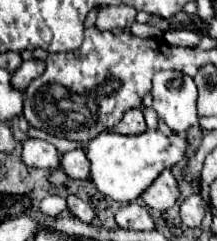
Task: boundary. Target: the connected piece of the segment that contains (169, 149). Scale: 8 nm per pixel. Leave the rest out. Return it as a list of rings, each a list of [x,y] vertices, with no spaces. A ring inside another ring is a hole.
[[[147,129],[145,133],[139,135],[117,135],[103,131],[89,143],[85,151],[91,161],[91,181],[103,195],[121,203],[131,203],[139,195],[143,195],[143,191],[147,191],[147,187],[165,169],[171,169],[181,159],[185,159],[189,145],[191,143],[187,137],[179,133],[165,135],[159,129],[155,131]]]

